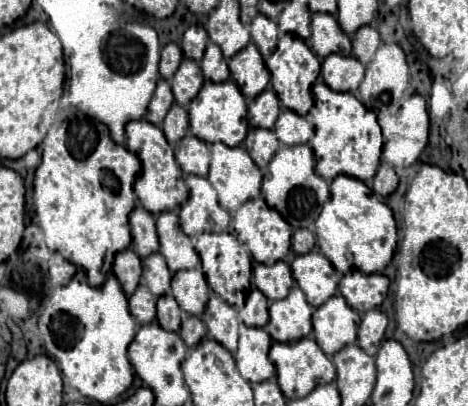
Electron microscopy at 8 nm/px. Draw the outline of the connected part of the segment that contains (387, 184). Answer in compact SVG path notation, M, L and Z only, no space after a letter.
M383 162L383 164L379 166L375 178L373 178L373 192L375 192L379 198L387 198L387 196L391 196L391 194L395 192L397 184L399 184L399 178L397 178L397 174L395 174L395 168L389 166L387 162Z

